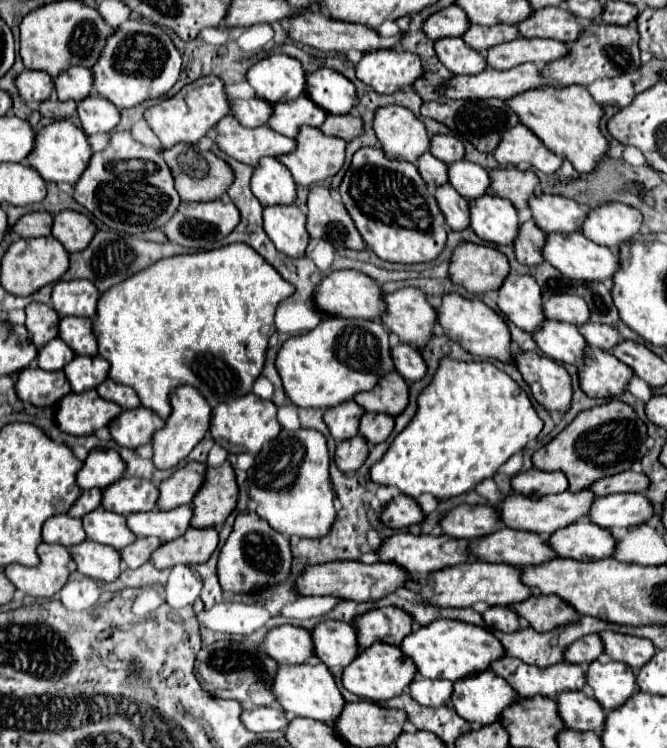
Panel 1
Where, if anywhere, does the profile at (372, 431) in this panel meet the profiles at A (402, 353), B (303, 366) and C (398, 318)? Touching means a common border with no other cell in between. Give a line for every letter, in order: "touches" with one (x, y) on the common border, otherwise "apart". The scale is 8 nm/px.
A: apart
B: apart
C: apart

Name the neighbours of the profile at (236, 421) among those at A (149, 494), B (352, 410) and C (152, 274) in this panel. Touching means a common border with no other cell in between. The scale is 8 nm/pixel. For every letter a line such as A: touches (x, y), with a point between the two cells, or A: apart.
A: apart
B: apart
C: touches (231, 399)

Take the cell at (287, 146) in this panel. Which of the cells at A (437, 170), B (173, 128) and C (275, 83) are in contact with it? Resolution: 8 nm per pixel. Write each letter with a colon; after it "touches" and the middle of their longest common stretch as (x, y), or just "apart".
A: apart
B: touches (221, 119)
C: apart

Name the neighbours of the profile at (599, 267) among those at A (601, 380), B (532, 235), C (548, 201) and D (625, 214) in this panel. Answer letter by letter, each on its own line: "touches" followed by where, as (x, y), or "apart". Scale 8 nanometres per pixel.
A: apart
B: touches (543, 248)
C: touches (564, 233)
D: touches (598, 243)

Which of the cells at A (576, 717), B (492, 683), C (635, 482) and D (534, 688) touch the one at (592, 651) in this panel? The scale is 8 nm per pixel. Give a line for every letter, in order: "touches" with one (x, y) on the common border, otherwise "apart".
A: apart
B: apart
C: apart
D: touches (575, 663)

